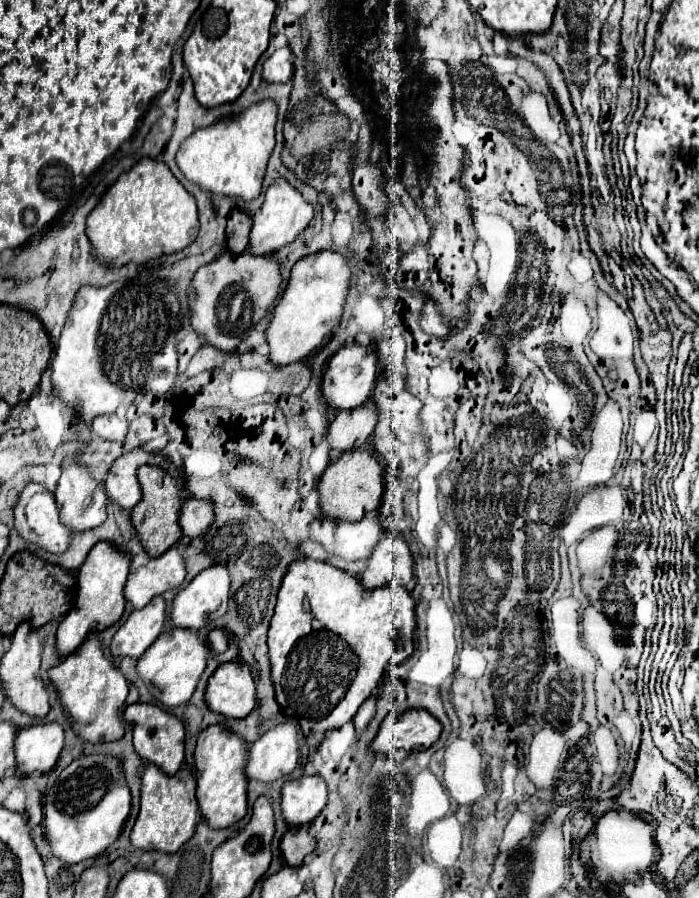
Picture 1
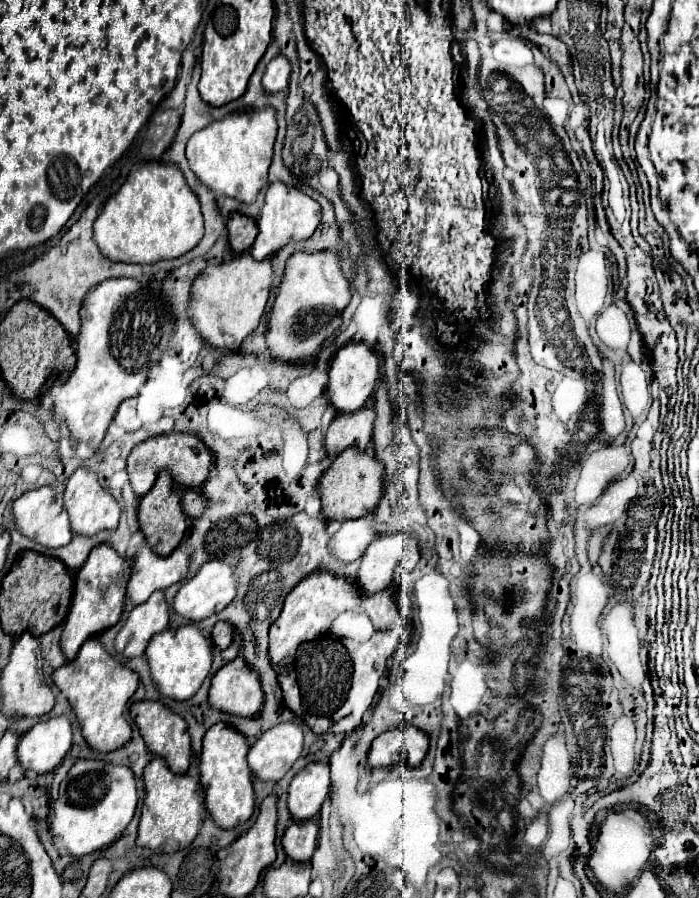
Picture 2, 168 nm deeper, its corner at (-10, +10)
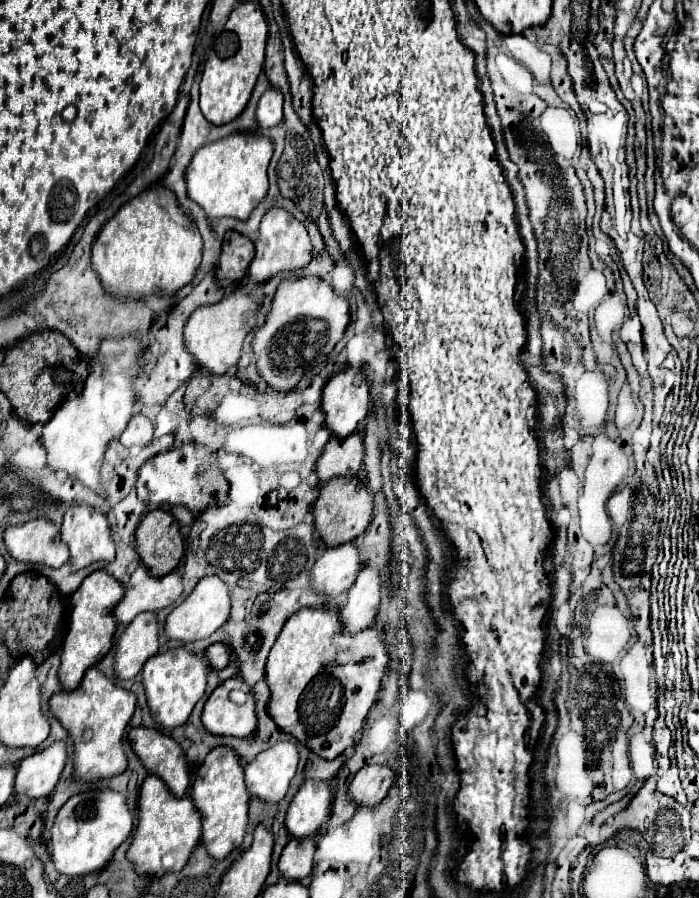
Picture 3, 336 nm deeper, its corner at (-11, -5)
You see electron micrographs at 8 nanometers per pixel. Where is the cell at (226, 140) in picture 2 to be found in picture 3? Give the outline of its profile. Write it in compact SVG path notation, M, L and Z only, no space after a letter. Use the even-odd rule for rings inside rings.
M234 133L196 151L186 169L188 197L198 203L208 219L232 217L246 221L268 193L266 169L272 157L272 141L262 135Z

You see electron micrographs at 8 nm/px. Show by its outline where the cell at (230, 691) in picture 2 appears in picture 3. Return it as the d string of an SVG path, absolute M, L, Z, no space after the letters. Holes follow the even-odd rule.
M232 677L218 685L208 697L202 711L202 725L212 735L248 737L256 731L256 707L254 699L248 697L244 705L236 705L228 699L232 689L248 689L240 677Z

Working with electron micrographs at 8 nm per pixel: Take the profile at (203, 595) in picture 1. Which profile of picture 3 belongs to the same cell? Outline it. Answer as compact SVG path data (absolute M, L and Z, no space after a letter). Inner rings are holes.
M204 577L194 591L178 605L172 609L172 613L166 617L164 633L168 639L176 639L182 643L192 643L198 639L210 637L220 625L226 623L230 615L230 597L228 597L228 587L224 581L218 577Z

